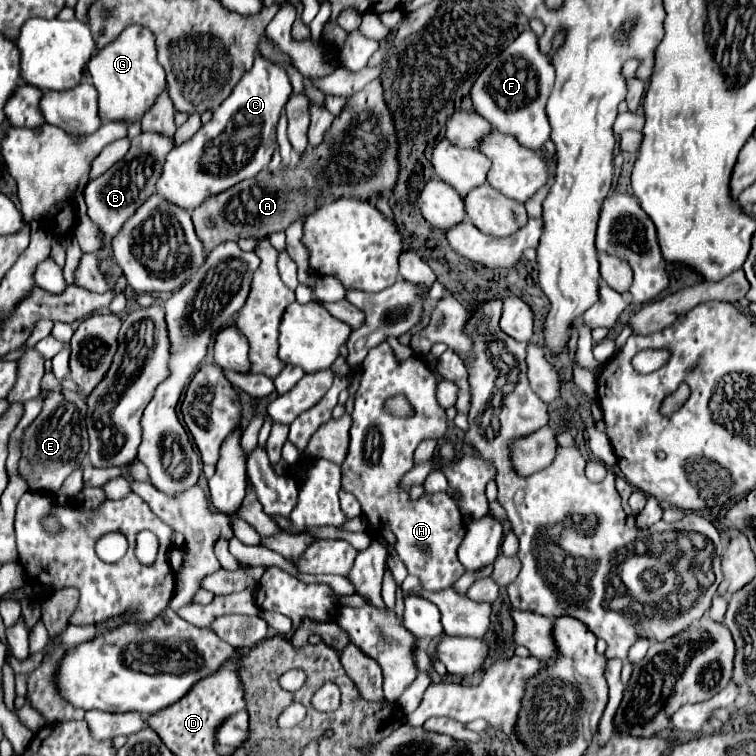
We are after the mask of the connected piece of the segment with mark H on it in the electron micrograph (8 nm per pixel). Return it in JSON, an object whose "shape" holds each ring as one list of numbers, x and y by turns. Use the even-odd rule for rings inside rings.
{"shape":[[382,342,364,360,364,372,360,390,356,394,352,412,352,442,342,462,342,490,354,494,362,506,362,516,366,520,366,534,378,536,382,528,390,528,396,536,394,550,404,562,408,574,420,578,424,590,444,590,452,586,464,568,458,562,456,550,466,534,464,522,460,522,460,512,454,498,448,492,424,494,412,500,400,486,406,472,414,466,414,450,424,438,440,438,446,432,445,409,436,398,438,380,428,364,410,356,398,362,392,348],[402,392,414,408,410,418,394,418,382,410,384,400]]}

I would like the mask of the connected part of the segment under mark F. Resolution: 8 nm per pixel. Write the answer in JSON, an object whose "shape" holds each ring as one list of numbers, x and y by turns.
{"shape":[[532,30,522,32,492,64,478,76,470,94,474,102,474,110,482,114,498,132,514,134,518,142,530,150,544,150,544,144,550,140,550,124,546,114,546,102,550,98,550,90,554,88,554,68,550,60,538,50,538,38]]}

